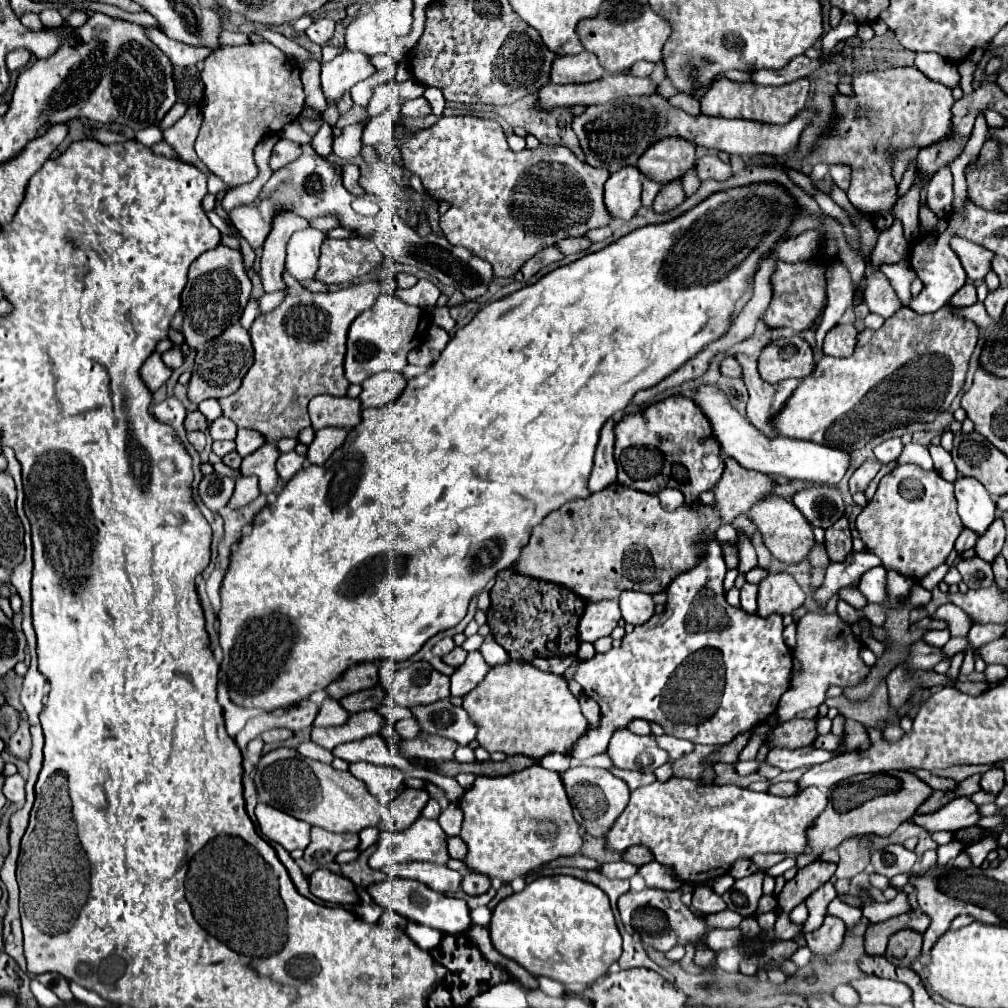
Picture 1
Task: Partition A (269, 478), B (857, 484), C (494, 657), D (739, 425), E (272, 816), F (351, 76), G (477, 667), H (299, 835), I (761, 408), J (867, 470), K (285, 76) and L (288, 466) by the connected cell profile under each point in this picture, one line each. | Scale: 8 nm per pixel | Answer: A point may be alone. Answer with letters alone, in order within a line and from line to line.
A
B J
C
D
E H
F
G
I
K
L

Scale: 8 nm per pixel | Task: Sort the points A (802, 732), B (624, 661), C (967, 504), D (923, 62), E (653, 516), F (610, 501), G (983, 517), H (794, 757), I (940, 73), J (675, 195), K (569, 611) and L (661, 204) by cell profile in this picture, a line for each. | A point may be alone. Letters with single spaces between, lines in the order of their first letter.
A
B
C G
D I
E F
H
J L
K

